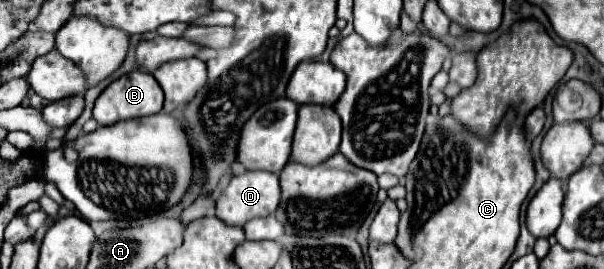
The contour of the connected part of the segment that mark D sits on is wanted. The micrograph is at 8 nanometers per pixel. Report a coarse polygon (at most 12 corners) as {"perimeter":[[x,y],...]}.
{"perimeter":[[246,171],[230,179],[216,217],[242,227],[272,215],[278,175]]}

